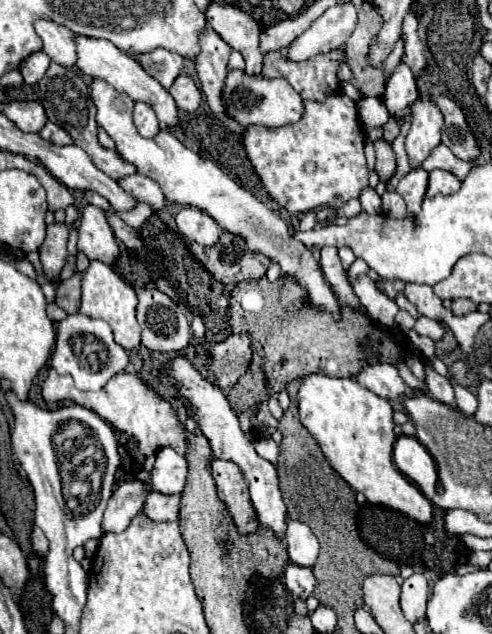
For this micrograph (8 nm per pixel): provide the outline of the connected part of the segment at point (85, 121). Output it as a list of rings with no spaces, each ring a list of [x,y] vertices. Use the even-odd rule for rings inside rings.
[[[51,63],[49,71],[45,73],[45,77],[39,83],[39,89],[41,89],[41,103],[45,107],[45,113],[47,113],[49,121],[63,127],[73,137],[75,145],[81,147],[91,157],[91,161],[95,163],[97,169],[101,169],[105,175],[109,175],[115,181],[119,181],[119,177],[127,177],[127,175],[135,173],[133,165],[119,159],[119,155],[115,151],[107,151],[99,145],[97,123],[95,123],[95,105],[89,97],[87,83],[83,81],[83,77],[75,69],[67,69],[63,65]]]

